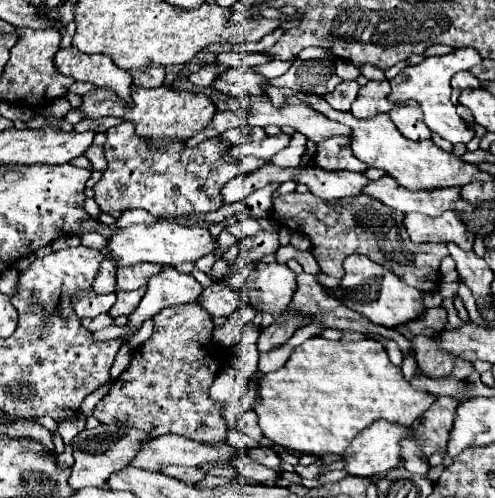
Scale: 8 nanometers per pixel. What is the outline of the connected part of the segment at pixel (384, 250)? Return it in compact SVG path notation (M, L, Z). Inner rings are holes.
M311 192L285 194L273 202L275 220L293 232L309 236L321 270L327 276L343 278L343 260L351 254L365 254L373 262L391 270L409 286L421 292L435 292L439 288L439 264L449 250L445 244L413 244L403 226L405 214L383 206L371 196L353 196L341 200L321 200Z

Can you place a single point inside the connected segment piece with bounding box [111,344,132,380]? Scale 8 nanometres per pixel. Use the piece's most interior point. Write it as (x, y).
(124, 356)

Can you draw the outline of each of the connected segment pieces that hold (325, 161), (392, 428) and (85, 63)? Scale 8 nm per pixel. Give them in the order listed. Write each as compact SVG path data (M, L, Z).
M333 136L317 142L317 154L313 158L313 166L323 168L327 172L337 172L337 170L365 172L369 168L365 162L359 162L353 156L349 136Z
M373 422L367 426L341 454L349 476L373 478L383 476L399 466L399 438L411 434L411 428L389 422Z
M75 46L59 48L55 54L55 68L63 76L71 76L81 82L91 82L97 88L111 88L115 94L129 102L131 96L131 74L117 68L105 54L83 54Z

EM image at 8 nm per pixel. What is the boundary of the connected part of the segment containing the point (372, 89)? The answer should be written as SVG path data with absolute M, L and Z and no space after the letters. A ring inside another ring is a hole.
M381 80L381 82L367 82L361 90L359 90L359 98L353 102L351 110L353 116L357 118L369 118L375 114L383 114L389 112L393 102L389 100L389 80Z

